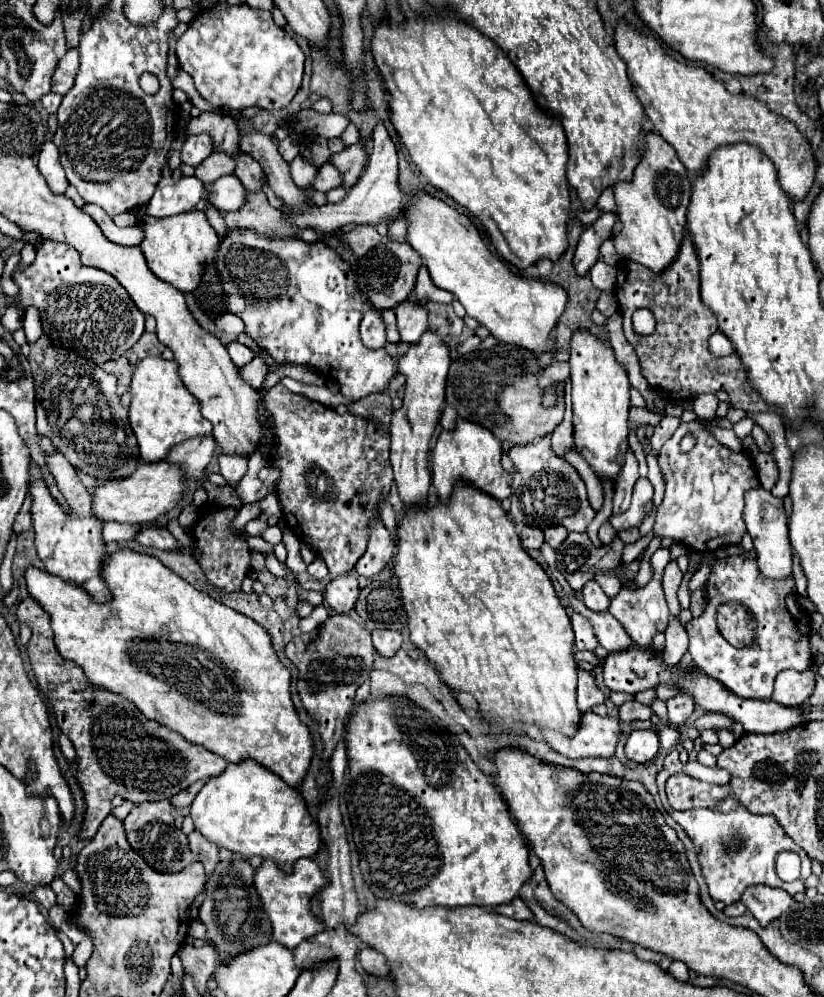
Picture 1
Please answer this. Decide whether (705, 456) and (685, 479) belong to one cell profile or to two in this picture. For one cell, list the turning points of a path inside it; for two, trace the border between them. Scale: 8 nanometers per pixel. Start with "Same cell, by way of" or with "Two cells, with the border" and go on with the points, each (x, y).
Same cell, by way of (695, 468)

